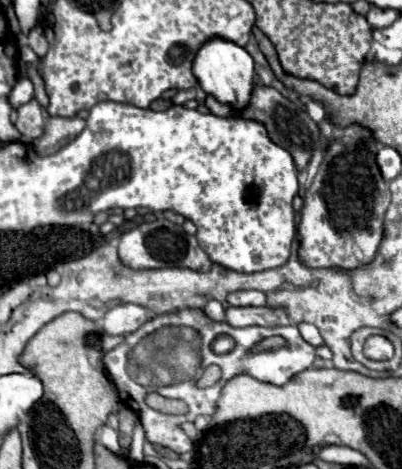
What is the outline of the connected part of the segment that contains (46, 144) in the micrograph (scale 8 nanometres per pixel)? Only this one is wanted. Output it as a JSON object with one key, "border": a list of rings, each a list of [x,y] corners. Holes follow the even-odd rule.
{"border":[[[49,117],[47,123],[45,123],[45,131],[47,133],[41,139],[33,141],[33,149],[41,157],[53,155],[63,145],[67,145],[77,133],[81,133],[81,129],[85,129],[85,121],[81,117],[73,117],[73,119]],[[67,131],[75,131],[75,133],[67,133]]]}

